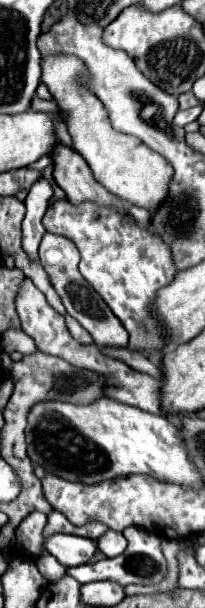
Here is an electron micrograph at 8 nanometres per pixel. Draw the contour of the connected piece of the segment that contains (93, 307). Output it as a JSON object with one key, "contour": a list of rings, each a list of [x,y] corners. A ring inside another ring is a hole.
{"contour":[[[46,232],[40,242],[40,262],[42,262],[44,270],[48,272],[52,286],[60,294],[60,298],[66,306],[66,312],[70,312],[70,316],[74,316],[82,324],[82,328],[86,328],[90,332],[90,336],[94,338],[94,344],[110,346],[110,348],[126,348],[126,344],[128,344],[126,328],[120,324],[120,320],[112,314],[112,310],[106,306],[106,302],[94,292],[94,288],[78,272],[80,254],[78,254],[78,248],[74,246],[74,242],[70,242],[68,238],[62,238],[58,234]]]}

